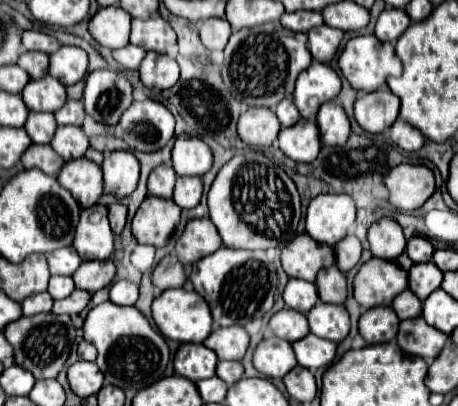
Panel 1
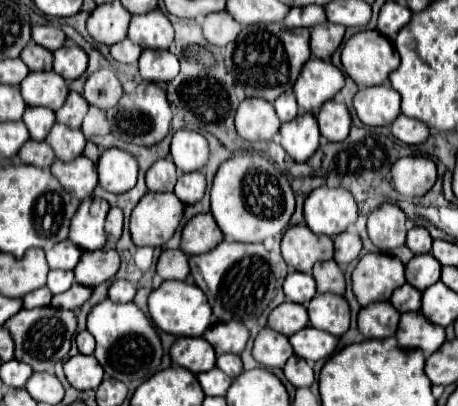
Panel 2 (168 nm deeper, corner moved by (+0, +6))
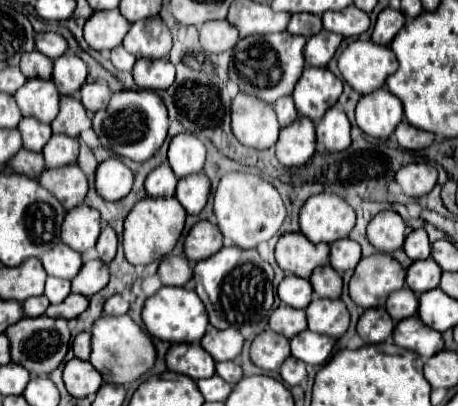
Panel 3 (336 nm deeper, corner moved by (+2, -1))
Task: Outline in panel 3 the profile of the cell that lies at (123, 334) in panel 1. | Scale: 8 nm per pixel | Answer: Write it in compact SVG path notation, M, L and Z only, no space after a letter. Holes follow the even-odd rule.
M102 315L92 327L92 355L90 363L102 375L106 383L130 385L144 375L156 361L156 349L148 333L144 333L128 315L110 317Z

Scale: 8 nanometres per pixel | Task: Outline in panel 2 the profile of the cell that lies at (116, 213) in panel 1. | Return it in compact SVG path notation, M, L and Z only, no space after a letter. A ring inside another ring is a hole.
M110 208L108 216L106 216L106 236L108 242L114 244L122 234L122 212L120 208Z

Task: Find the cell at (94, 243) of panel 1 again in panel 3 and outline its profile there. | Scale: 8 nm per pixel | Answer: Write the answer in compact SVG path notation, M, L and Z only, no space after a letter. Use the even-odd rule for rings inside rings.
M78 205L74 211L68 211L64 223L62 223L62 241L84 253L96 245L96 239L100 235L100 215L96 209L88 205Z

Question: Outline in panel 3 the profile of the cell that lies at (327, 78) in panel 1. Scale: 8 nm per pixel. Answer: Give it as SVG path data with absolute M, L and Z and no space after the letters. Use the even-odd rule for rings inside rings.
M306 67L292 93L298 113L316 121L338 101L342 95L342 81L328 69Z

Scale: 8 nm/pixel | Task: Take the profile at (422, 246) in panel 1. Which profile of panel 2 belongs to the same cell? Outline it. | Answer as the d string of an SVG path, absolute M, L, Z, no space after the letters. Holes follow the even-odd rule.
M414 226L414 228L408 232L406 246L408 246L414 254L428 254L430 248L432 248L432 238L430 238L430 234L428 234L426 228Z

